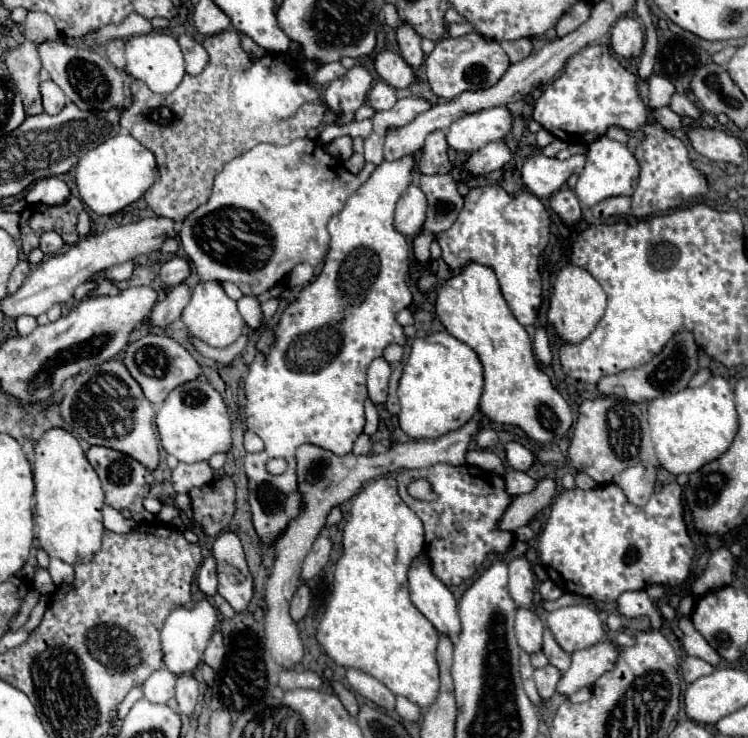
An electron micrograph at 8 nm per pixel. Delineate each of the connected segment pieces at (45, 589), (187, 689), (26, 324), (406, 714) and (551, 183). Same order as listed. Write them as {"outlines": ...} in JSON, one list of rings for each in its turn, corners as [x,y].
{"outlines":[[[[37,570],[37,574],[35,574],[35,588],[41,594],[53,594],[55,584],[53,584],[53,580],[51,580],[51,576],[49,576],[47,570]]],[[[179,676],[177,678],[177,704],[179,704],[179,712],[183,716],[191,716],[197,702],[199,702],[199,682],[197,678],[191,676]]],[[[19,316],[15,322],[17,322],[19,336],[27,336],[27,334],[33,332],[33,328],[37,328],[37,322],[35,322],[33,316]]],[[[403,696],[397,698],[395,710],[397,710],[399,718],[405,720],[405,722],[417,722],[419,716],[421,716],[421,708],[417,704],[413,704],[409,698],[403,698]]],[[[543,154],[527,158],[521,170],[523,184],[539,198],[549,198],[553,192],[557,192],[573,172],[581,172],[585,166],[585,156],[571,156],[569,160],[557,160],[547,158]]]]}

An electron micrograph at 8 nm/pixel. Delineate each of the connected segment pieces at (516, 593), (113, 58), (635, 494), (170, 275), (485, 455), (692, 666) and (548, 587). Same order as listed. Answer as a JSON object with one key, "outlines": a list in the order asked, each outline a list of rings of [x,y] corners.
{"outlines":[[[[525,556],[515,558],[509,562],[509,594],[519,608],[531,608],[533,592],[535,590],[535,576],[531,564]]],[[[111,40],[105,46],[105,54],[113,66],[117,66],[121,70],[125,68],[125,44],[123,44],[123,40]]],[[[635,464],[633,468],[627,468],[627,470],[619,472],[613,478],[613,484],[619,486],[625,492],[629,504],[645,506],[647,500],[653,494],[655,476],[657,476],[657,470],[651,464],[647,464],[647,466]]],[[[173,256],[169,262],[165,262],[159,270],[159,276],[161,280],[167,284],[167,286],[179,286],[187,280],[187,276],[191,274],[191,266],[189,266],[189,260],[187,258],[181,258],[181,256]]],[[[481,448],[469,450],[467,452],[467,464],[483,468],[483,470],[489,470],[489,472],[497,472],[501,476],[507,472],[503,460],[497,454],[493,454],[491,450],[481,450]]],[[[693,656],[685,658],[683,664],[681,664],[681,672],[683,672],[685,682],[693,682],[693,680],[705,676],[705,674],[711,674],[713,670],[715,670],[715,668],[713,668],[711,664],[707,664],[707,662],[701,660],[701,658],[693,658]]],[[[545,580],[545,582],[541,584],[539,592],[541,592],[541,598],[543,598],[543,600],[557,600],[557,598],[563,594],[561,588],[559,588],[555,582],[551,582],[551,580]]]]}

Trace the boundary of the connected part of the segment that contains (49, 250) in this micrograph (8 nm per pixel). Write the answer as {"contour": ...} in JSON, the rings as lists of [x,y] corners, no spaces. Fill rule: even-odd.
{"contour":[[[45,232],[45,234],[41,236],[41,246],[39,246],[39,248],[41,248],[47,256],[57,254],[63,246],[65,246],[65,242],[63,242],[61,236],[57,236],[55,232]]]}

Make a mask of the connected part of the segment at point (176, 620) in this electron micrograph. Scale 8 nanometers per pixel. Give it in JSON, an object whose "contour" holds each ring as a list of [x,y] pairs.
{"contour":[[[201,600],[199,604],[195,604],[195,608],[187,610],[187,608],[177,608],[169,614],[169,618],[163,624],[161,630],[161,646],[163,646],[163,664],[171,674],[187,674],[193,672],[199,662],[201,656],[211,640],[211,632],[217,624],[217,610],[209,600]]]}

